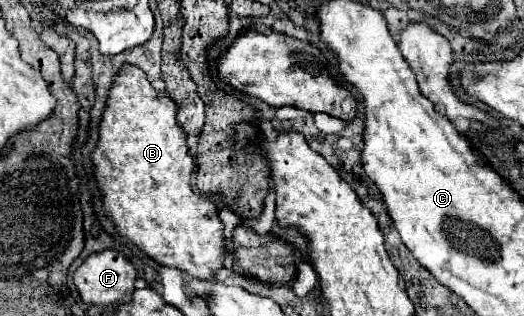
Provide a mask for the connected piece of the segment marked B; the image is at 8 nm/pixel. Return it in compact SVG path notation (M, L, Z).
M123 66L115 76L99 126L99 142L93 152L95 178L103 194L103 208L123 238L137 244L149 258L163 266L177 268L191 278L213 280L223 268L223 254L227 252L223 222L219 220L217 206L209 198L201 198L191 190L191 154L185 142L187 134L177 124L175 116L177 104L173 98L157 92L137 66Z

